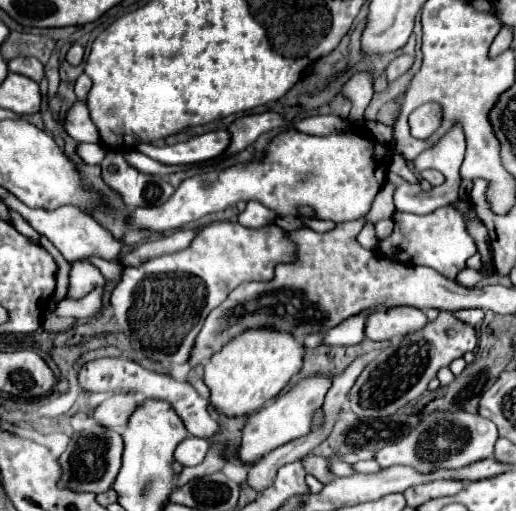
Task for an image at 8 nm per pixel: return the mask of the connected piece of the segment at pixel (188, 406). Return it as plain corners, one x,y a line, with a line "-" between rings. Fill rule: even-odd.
101,358
101,360
87,362
81,368
81,372
79,372
79,384
87,392
111,392
111,390
121,388
121,390
127,390
127,392
137,394
141,398
167,400
183,416
183,422
187,424
187,430
191,432
191,436
209,440
209,438
213,438
219,432
219,424
209,416
209,412
205,412
205,400
187,382
173,380
167,374
149,372
141,364
137,364
133,360
125,360
125,358

